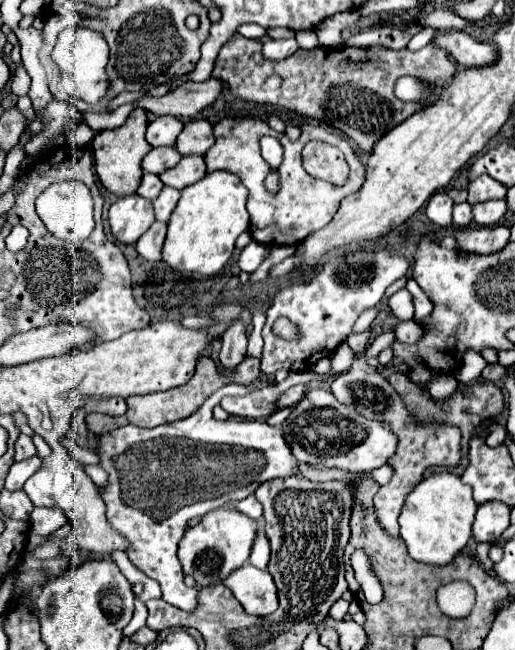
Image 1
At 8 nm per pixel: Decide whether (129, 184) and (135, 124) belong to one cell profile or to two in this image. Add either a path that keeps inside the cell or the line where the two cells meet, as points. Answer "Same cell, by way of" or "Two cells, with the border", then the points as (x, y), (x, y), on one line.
Same cell, by way of (132, 157)

